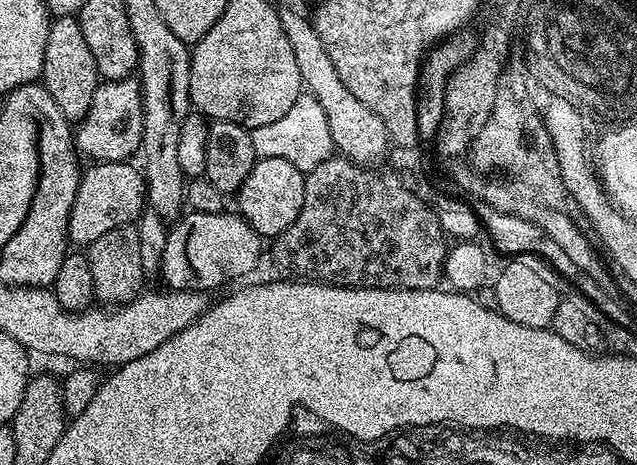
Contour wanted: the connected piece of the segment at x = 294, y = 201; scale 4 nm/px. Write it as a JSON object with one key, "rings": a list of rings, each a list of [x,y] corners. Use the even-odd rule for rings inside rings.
{"rings":[[[258,158],[247,180],[243,180],[241,189],[235,195],[236,209],[246,222],[257,229],[262,239],[272,240],[291,228],[291,224],[295,224],[303,208],[304,187],[305,174],[295,168],[295,164],[287,164],[287,160],[278,158]]]}

